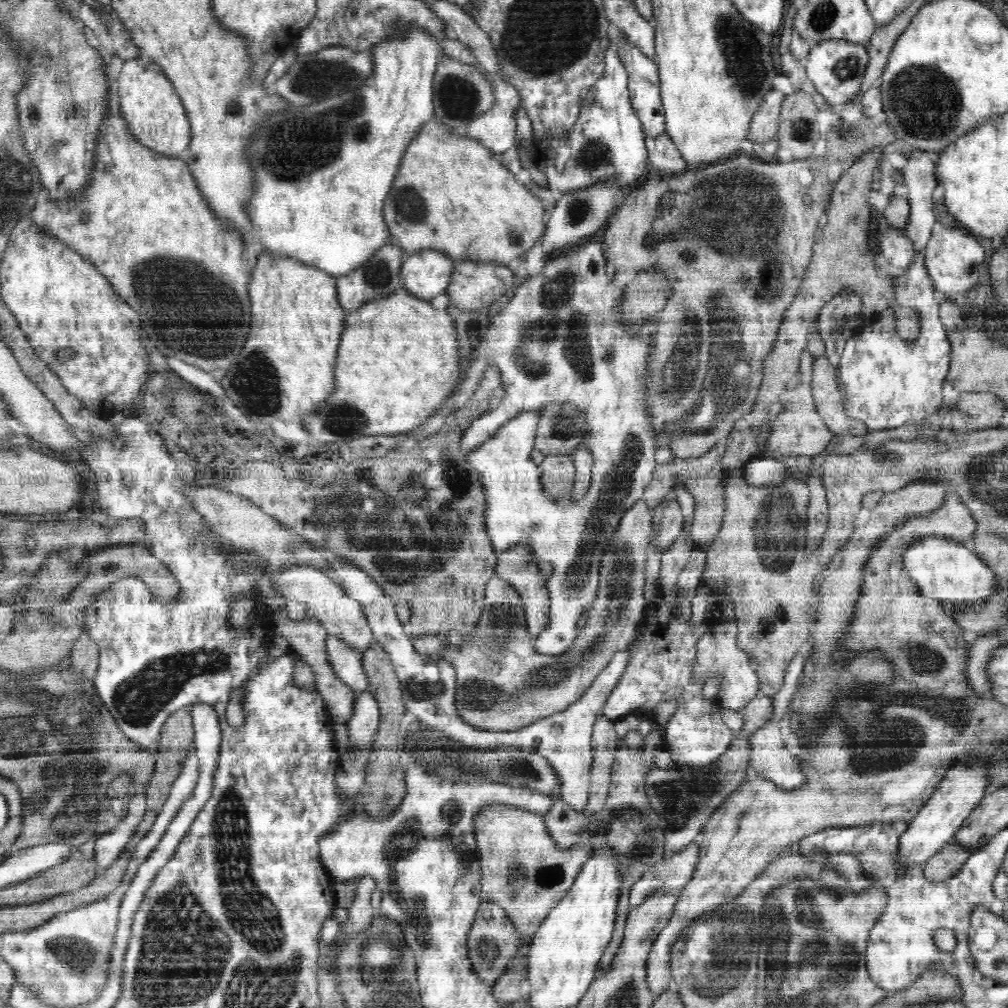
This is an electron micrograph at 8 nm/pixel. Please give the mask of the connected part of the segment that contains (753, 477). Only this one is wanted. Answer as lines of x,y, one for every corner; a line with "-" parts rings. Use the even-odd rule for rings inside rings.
764,455
753,457
745,466
744,480
748,486
767,487
787,479
787,468
783,462

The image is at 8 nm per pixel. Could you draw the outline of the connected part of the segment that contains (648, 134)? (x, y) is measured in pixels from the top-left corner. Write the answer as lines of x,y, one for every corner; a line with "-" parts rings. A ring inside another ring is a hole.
628,38
620,44
618,50
620,62
624,63
624,69
628,73
627,89
629,90
630,102
636,116
640,119
645,138
658,138
665,132
665,116
660,96
659,74
656,58
650,60
644,56
637,46
634,46

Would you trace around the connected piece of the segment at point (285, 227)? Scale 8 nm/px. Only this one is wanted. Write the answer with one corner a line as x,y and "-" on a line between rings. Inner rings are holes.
406,26
402,33
406,36
388,37
386,40
373,44
371,48
360,52
354,52
350,48
341,46
332,46
308,55
300,55
298,60
292,64
292,68
284,74
284,78
280,78
278,82
275,82
273,91
285,98
292,106
291,108
296,108
296,110
272,114
272,126
270,126
270,116
263,118
263,121
257,124
256,132
249,140
245,150
248,163
252,165
252,176
255,178
255,187
245,211
253,224
253,240
260,242
263,252
273,254
273,256
287,256
288,258
299,260
302,264
319,268
332,276
339,277
356,270
362,263
370,260
379,248
393,241
390,229
388,229
388,225
384,221
384,200
388,196
396,174
402,165
404,152
414,140
414,136
420,132
420,128
435,116
433,82
439,59
443,54
460,61
460,63
467,65
477,64
476,56
472,53
472,49
460,41
452,40
451,38
440,41
422,28
417,28
417,26
412,26
412,28
411,26

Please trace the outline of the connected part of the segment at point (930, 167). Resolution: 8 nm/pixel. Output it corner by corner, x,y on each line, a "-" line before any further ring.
913,148
906,157
906,164
901,171
903,185
907,188
910,205
909,222
904,230
912,241
916,251
927,245
936,222
932,206
932,192
938,186
935,173
935,162
930,151

